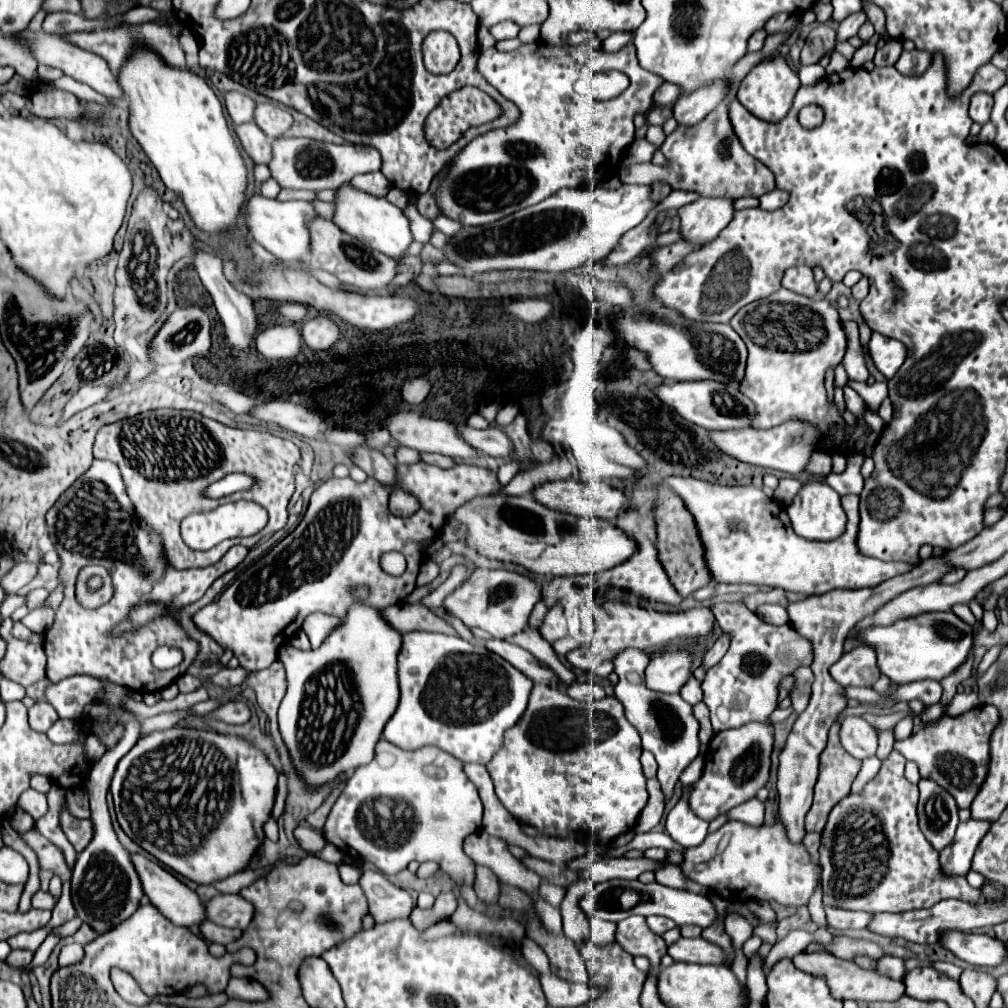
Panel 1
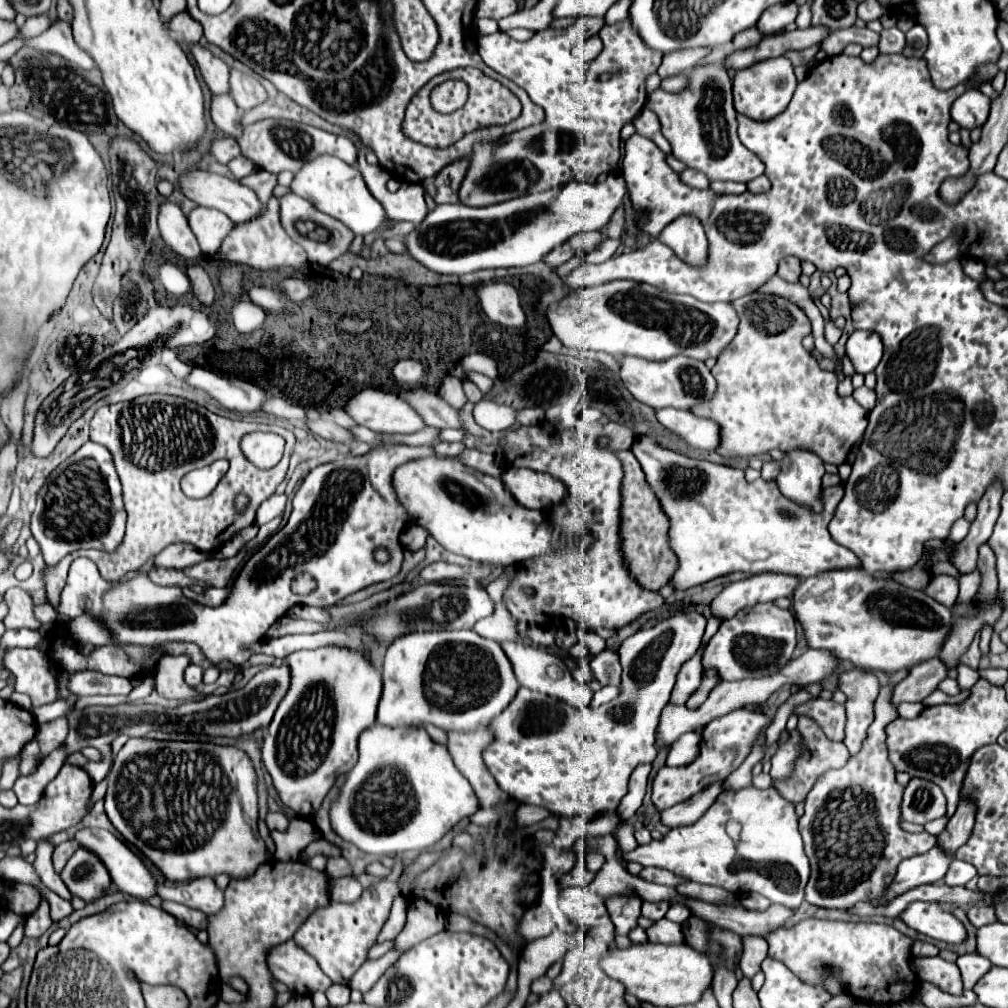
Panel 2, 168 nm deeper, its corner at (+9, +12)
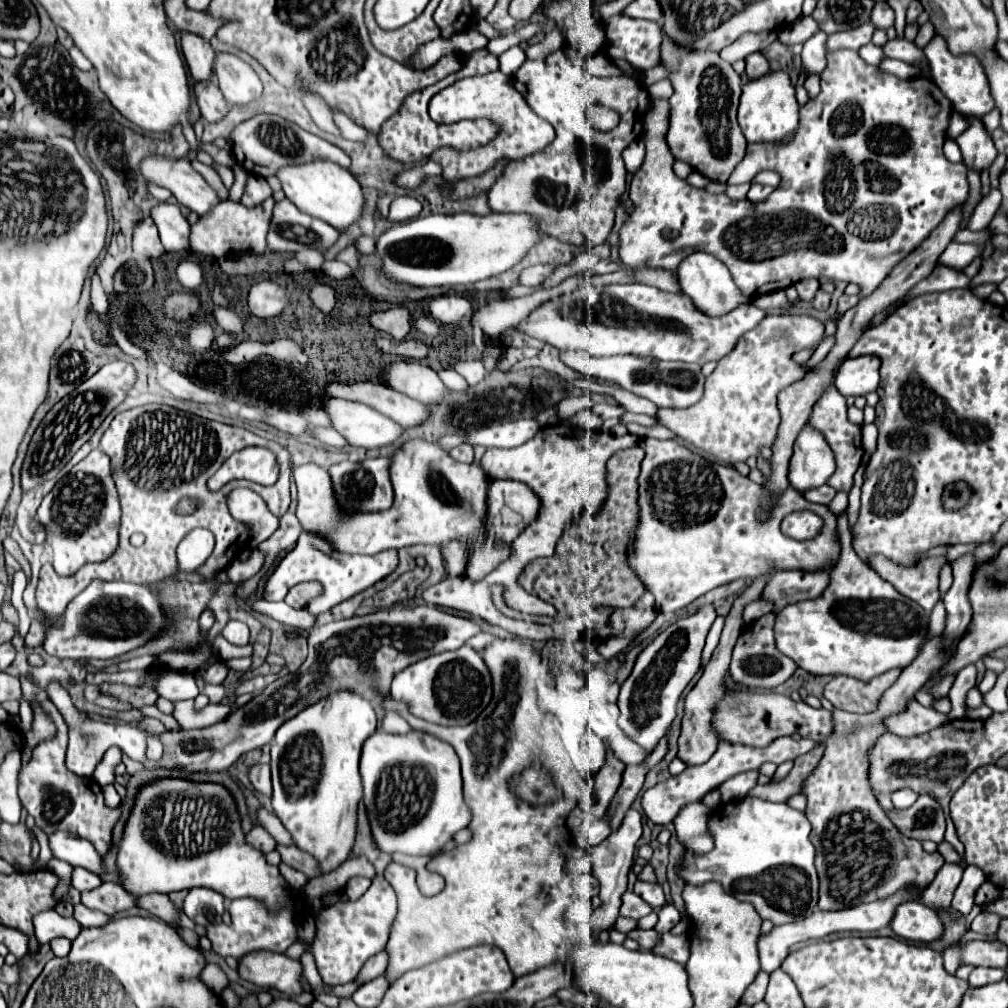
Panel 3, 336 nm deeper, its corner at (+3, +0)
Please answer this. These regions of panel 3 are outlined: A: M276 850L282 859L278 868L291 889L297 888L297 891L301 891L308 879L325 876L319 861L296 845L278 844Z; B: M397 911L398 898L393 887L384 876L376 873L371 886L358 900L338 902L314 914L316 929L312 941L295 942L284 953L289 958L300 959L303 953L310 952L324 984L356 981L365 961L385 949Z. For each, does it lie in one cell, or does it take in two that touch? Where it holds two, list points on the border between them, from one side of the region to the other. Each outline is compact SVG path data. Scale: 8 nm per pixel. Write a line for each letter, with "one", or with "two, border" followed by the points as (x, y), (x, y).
A: two, border (282, 863), (287, 863), (299, 870), (307, 879)
B: one

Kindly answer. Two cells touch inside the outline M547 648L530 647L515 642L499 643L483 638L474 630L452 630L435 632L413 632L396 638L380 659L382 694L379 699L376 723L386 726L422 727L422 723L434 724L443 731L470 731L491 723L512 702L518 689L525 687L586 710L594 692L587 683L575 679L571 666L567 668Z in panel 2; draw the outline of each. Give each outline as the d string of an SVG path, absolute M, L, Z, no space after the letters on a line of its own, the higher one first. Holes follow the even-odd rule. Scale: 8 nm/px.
M452 630L452 631L435 631L435 632L413 632L401 638L396 638L390 646L386 648L386 651L382 652L385 658L380 659L381 674L382 674L382 694L379 699L377 710L376 723L384 724L386 726L406 726L411 725L414 727L422 727L422 723L434 724L438 728L442 728L443 731L470 731L480 728L488 723L491 723L495 717L498 717L507 705L512 702L518 689L520 689L517 683L517 677L513 673L513 668L509 663L509 660L501 648L500 643L488 638L483 638L477 634L474 630Z
M509 641L500 643L500 646L503 648L513 668L513 673L517 677L517 683L520 687L542 692L580 710L590 708L594 692L588 687L587 683L582 683L575 679L571 666L567 668L555 654L549 654L549 652L552 652L551 650L536 646L525 646Z

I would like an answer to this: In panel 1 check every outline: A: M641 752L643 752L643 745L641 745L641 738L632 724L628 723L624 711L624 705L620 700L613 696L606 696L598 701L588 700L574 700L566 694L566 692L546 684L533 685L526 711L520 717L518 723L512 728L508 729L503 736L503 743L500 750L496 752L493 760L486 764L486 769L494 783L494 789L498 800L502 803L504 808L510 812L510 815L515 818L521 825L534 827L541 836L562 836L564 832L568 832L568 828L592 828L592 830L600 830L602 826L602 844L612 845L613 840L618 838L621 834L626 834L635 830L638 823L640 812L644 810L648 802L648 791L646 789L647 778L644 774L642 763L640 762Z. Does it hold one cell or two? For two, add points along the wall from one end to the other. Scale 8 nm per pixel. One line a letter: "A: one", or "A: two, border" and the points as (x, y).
A: one

